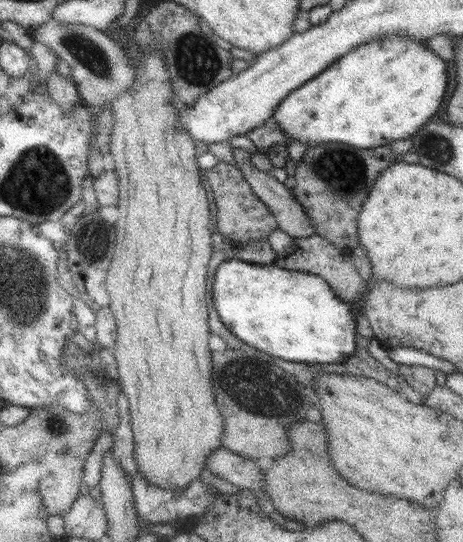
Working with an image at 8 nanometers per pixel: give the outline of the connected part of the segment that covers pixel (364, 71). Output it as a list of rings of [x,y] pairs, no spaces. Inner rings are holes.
[[[388,35],[387,37],[380,37],[367,43],[358,45],[355,49],[352,49],[349,53],[342,55],[339,59],[335,60],[329,67],[324,68],[321,73],[318,73],[315,77],[306,81],[303,85],[300,85],[297,89],[291,91],[284,97],[273,110],[271,114],[272,119],[275,120],[276,127],[284,133],[286,137],[285,143],[289,142],[292,138],[299,143],[311,143],[311,145],[319,143],[329,143],[329,141],[337,141],[337,143],[351,143],[353,147],[357,149],[369,149],[369,147],[381,147],[381,145],[389,145],[391,141],[397,141],[397,139],[407,139],[411,137],[439,107],[441,107],[441,101],[443,101],[443,93],[445,93],[445,87],[447,87],[447,74],[445,71],[446,63],[437,57],[424,43],[424,41],[417,41],[410,37],[403,37],[402,35]]]

